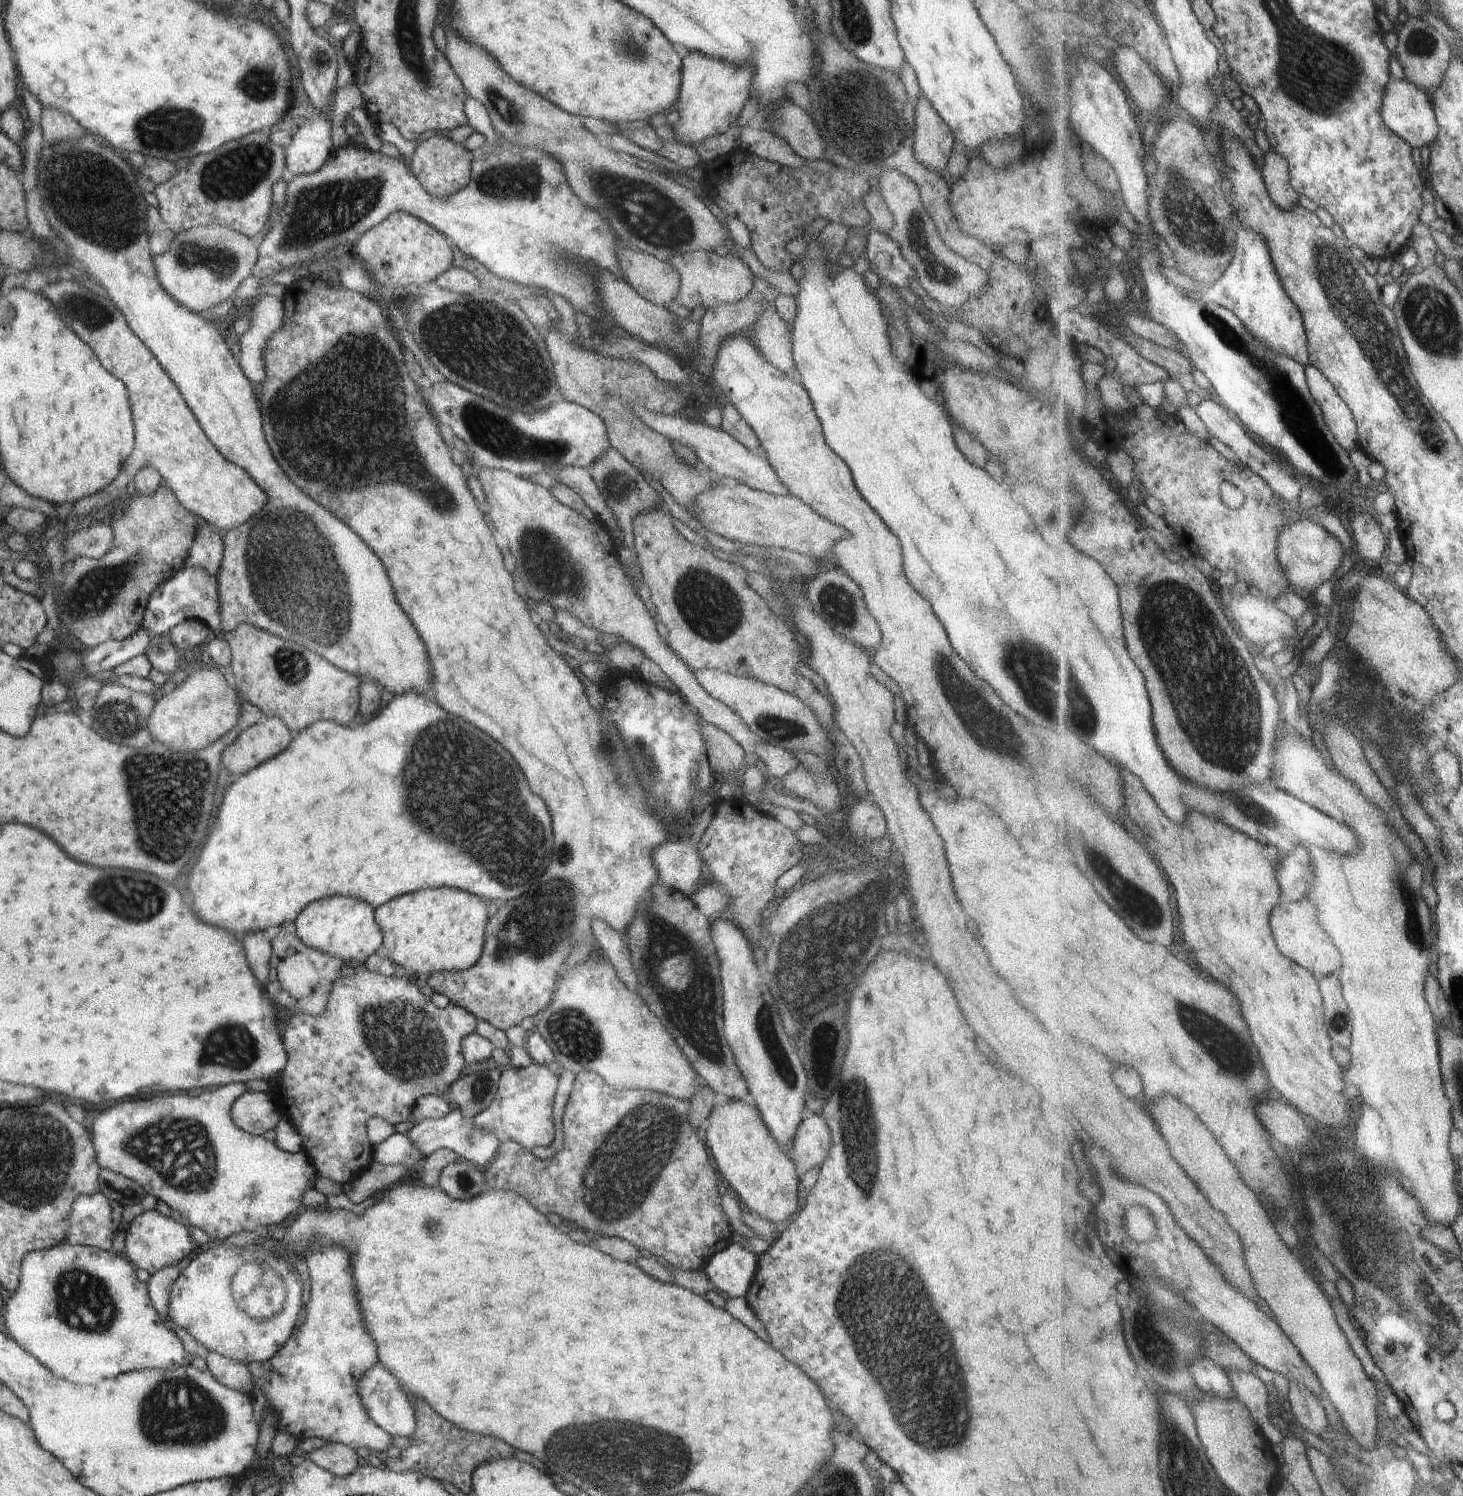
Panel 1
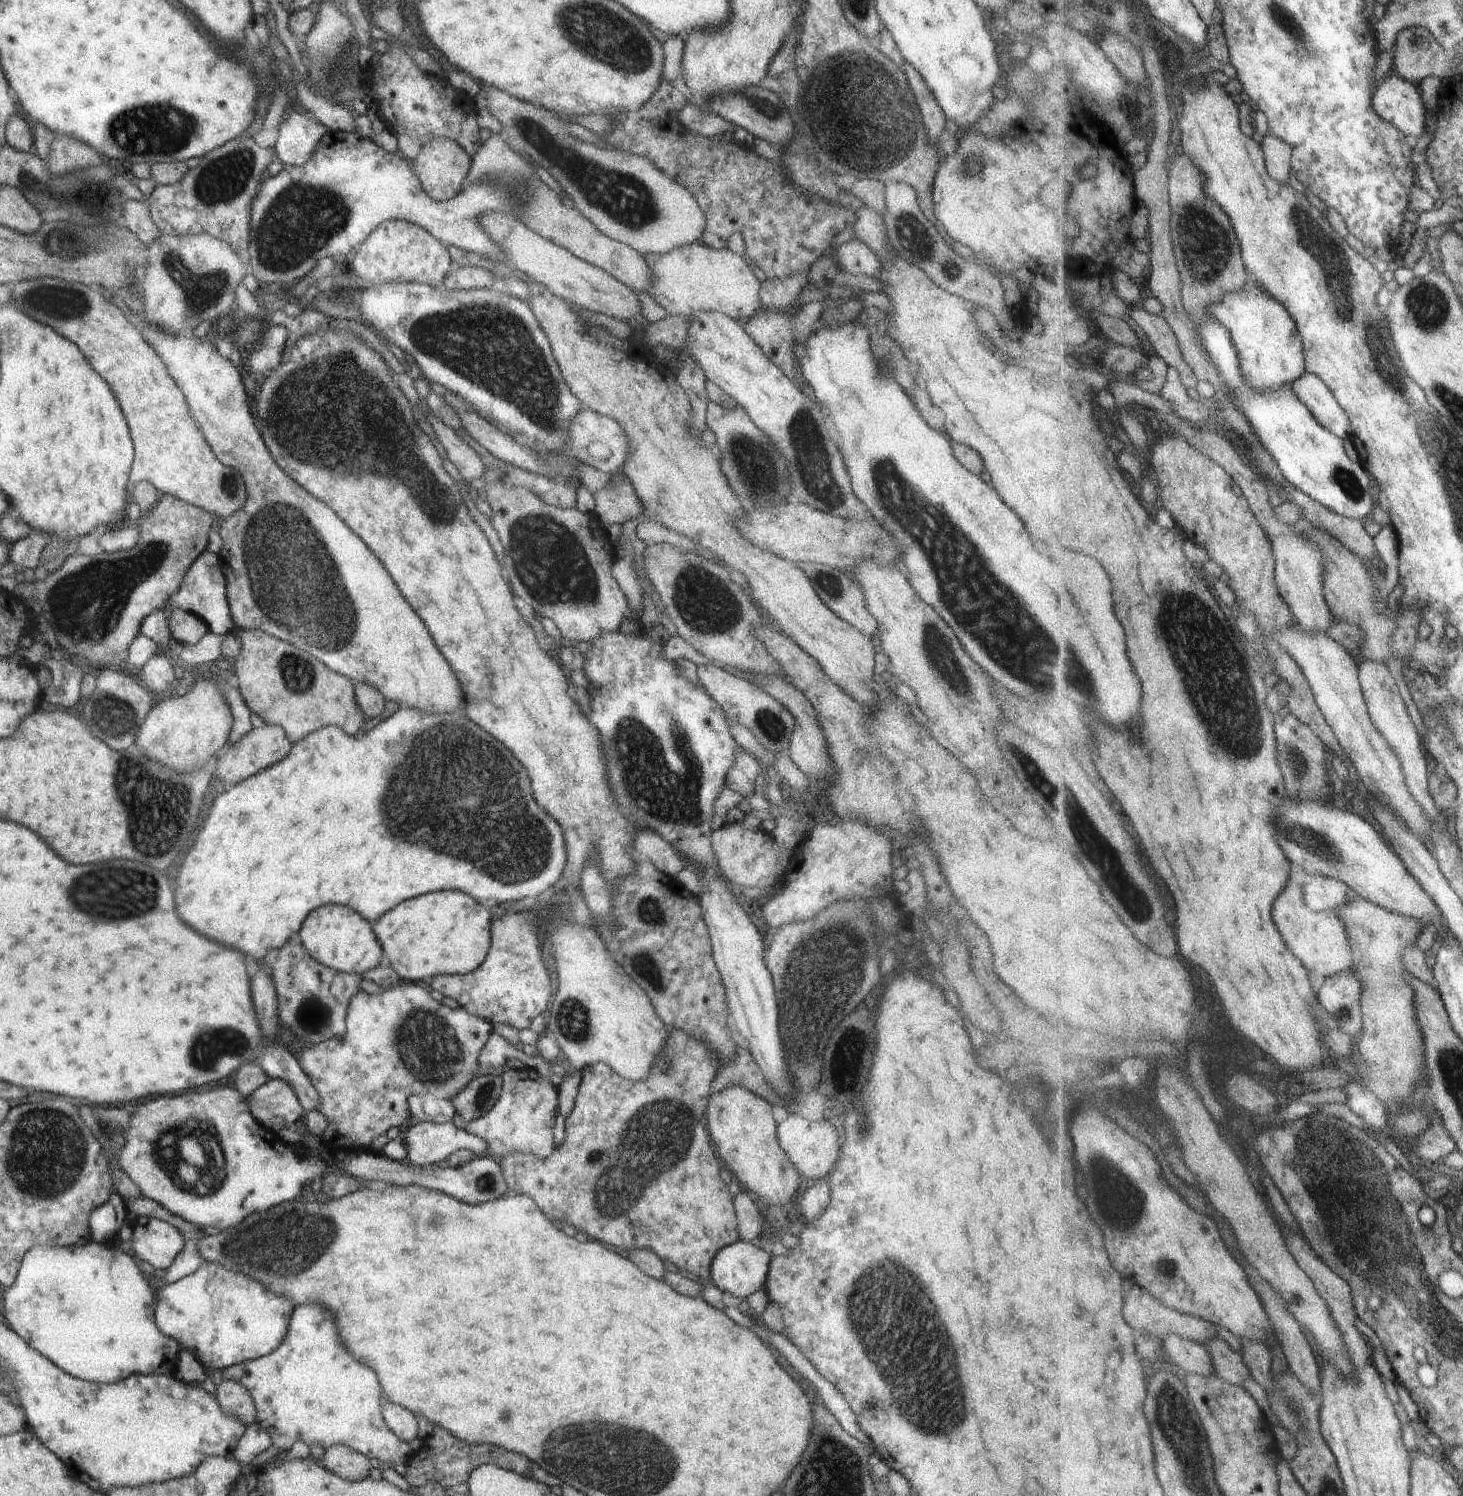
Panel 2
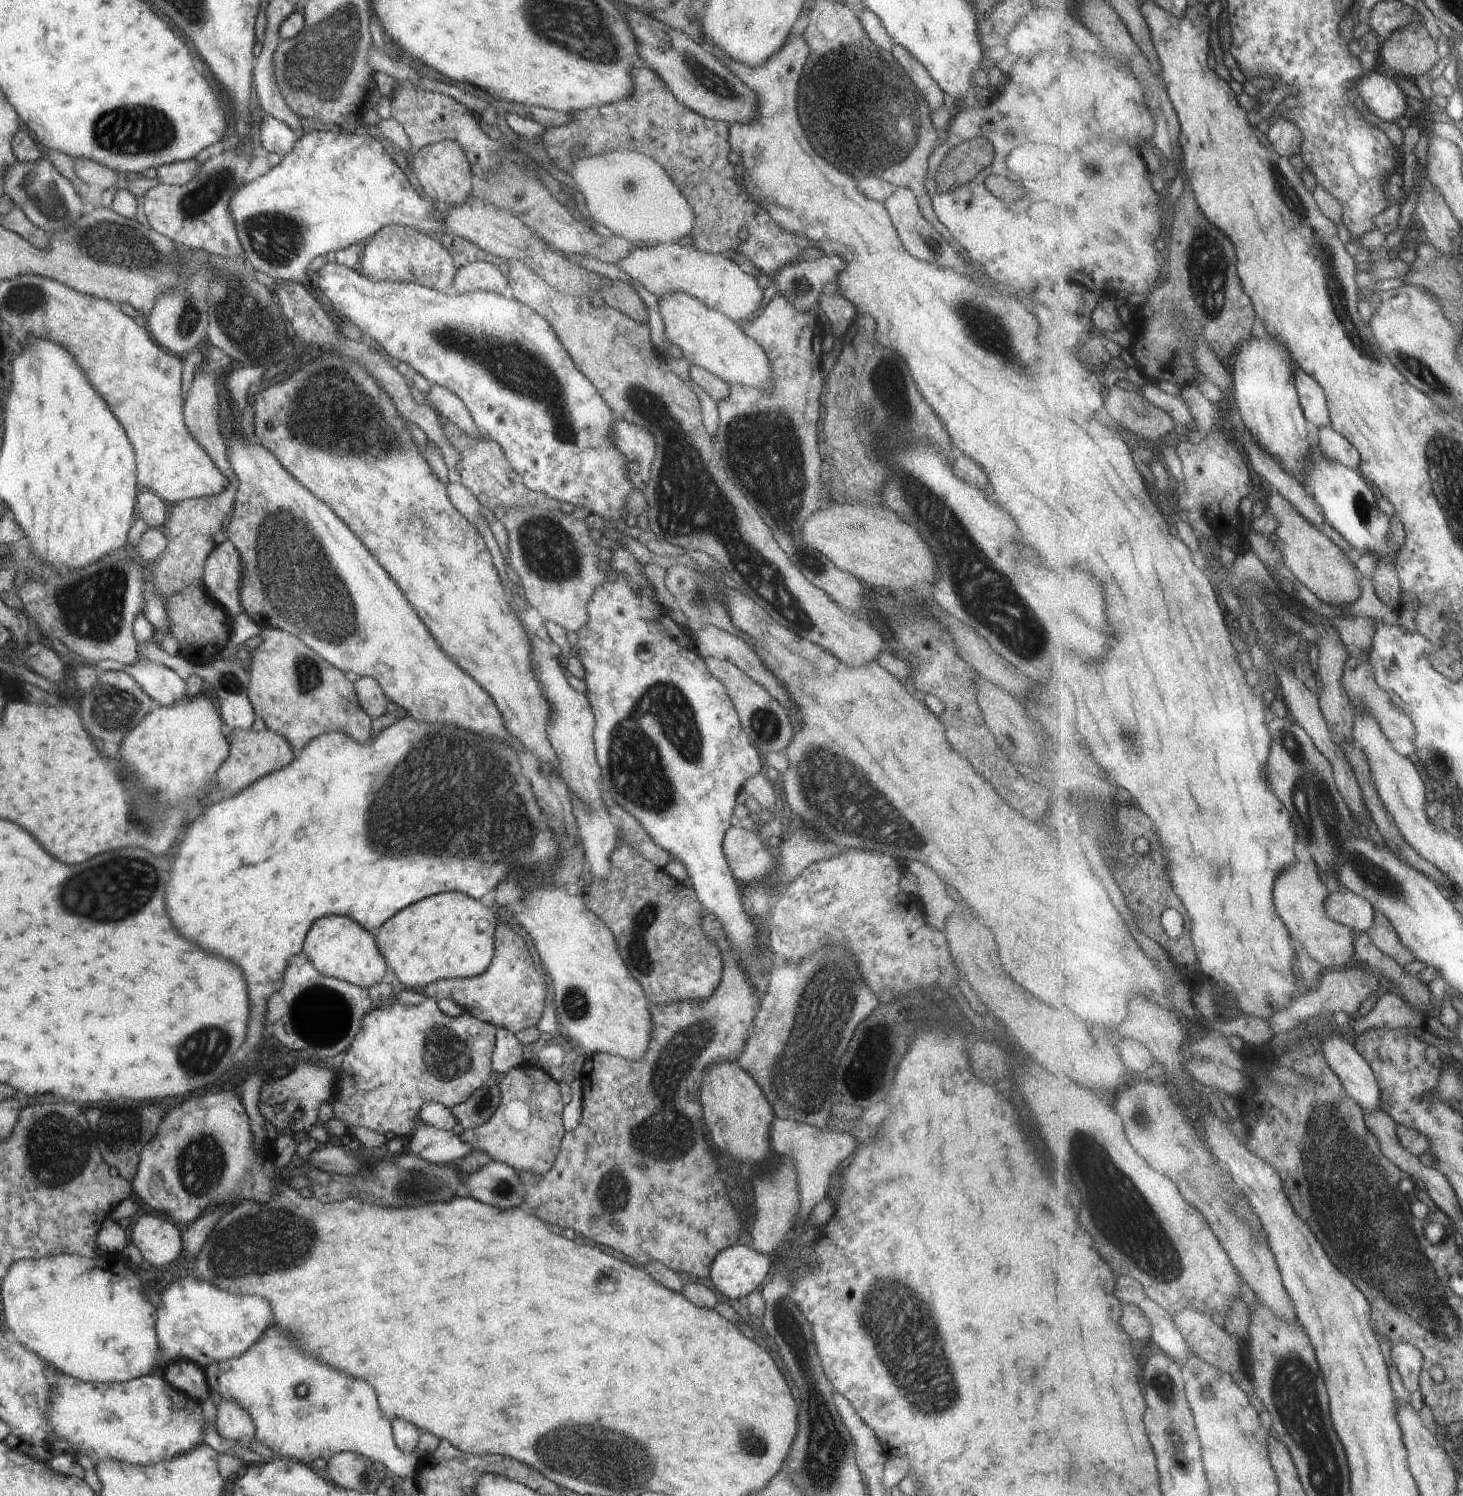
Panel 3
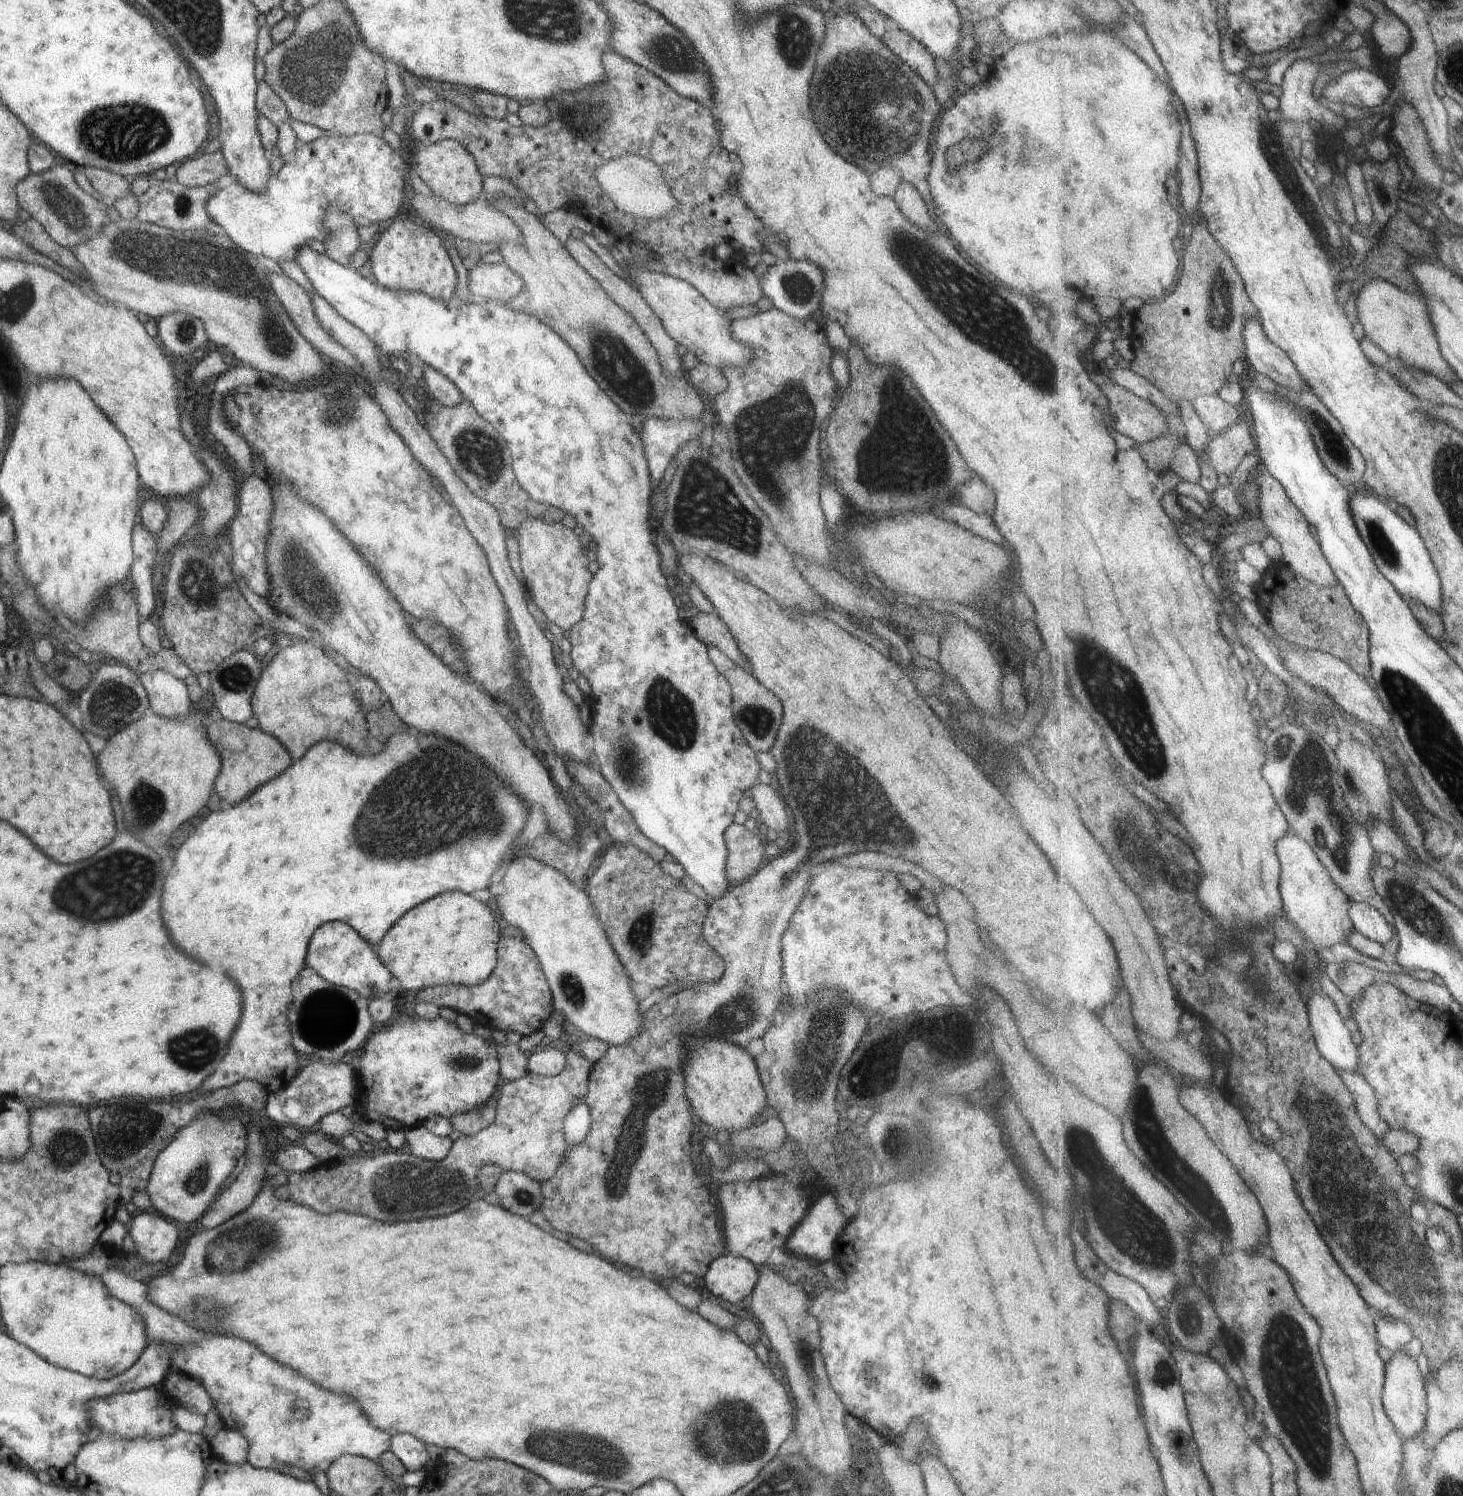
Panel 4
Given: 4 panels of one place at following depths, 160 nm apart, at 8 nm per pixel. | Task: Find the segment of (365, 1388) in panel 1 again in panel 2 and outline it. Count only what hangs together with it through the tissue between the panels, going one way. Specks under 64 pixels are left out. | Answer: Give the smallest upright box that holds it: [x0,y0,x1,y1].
[381,1397,418,1443]

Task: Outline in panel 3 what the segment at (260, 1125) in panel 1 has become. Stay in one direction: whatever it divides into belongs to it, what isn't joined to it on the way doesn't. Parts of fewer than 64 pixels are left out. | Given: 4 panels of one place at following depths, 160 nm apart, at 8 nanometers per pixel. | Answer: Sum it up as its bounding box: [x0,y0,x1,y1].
[260,1063,338,1133]

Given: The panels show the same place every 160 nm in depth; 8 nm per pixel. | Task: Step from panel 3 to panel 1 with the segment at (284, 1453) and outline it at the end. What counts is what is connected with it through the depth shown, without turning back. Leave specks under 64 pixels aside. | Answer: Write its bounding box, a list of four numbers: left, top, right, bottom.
[247,1244,392,1452]

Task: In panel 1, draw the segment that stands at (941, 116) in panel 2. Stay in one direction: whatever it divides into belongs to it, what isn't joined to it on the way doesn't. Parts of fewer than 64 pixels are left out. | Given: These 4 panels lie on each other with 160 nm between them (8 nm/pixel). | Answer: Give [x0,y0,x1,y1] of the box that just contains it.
[913,92,954,175]

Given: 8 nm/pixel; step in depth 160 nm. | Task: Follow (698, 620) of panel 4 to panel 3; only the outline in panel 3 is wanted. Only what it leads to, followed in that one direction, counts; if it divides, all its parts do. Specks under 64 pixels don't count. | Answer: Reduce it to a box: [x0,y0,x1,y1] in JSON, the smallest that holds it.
[692,625,794,720]

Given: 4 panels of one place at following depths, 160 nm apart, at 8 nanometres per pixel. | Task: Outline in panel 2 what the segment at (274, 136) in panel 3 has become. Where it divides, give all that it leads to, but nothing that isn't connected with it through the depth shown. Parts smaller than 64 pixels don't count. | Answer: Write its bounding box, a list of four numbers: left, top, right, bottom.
[273,110,328,166]

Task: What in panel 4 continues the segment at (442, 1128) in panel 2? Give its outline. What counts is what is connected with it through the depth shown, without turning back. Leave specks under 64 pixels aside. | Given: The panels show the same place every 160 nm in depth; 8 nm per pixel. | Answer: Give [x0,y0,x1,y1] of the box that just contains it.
[404,1124,453,1160]

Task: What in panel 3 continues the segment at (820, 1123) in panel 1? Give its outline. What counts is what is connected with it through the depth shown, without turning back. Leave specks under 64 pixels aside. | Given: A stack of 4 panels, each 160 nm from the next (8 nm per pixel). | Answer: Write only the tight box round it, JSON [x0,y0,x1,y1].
[769,1117,858,1223]

